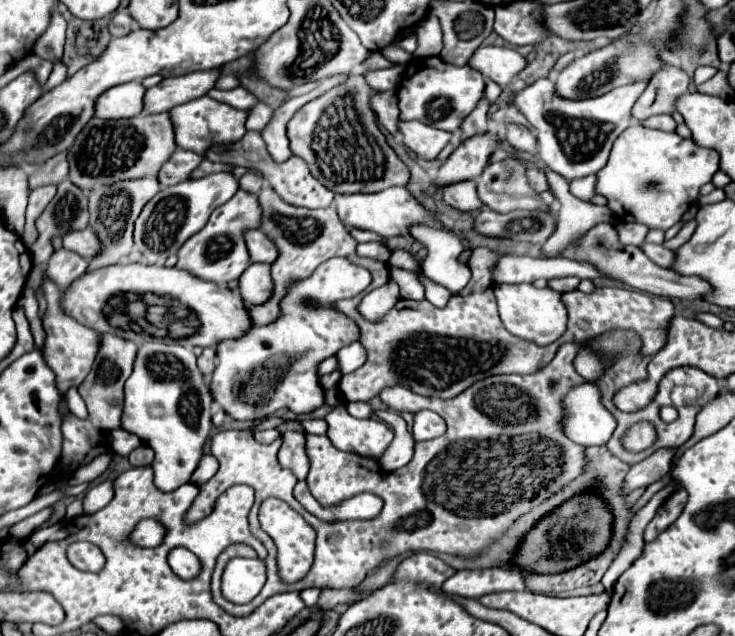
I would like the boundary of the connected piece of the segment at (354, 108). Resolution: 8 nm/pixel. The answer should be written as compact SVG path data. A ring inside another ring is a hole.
M349 72L345 82L331 88L329 92L321 94L319 98L307 102L303 108L299 108L295 112L295 116L289 120L287 124L287 132L289 132L289 140L291 140L291 152L301 156L309 168L311 174L329 190L337 192L337 194L353 194L353 192L381 192L385 188L391 186L405 186L409 182L409 168L401 162L401 158L395 154L395 150L387 144L383 132L379 130L377 122L375 122L375 112L371 108L371 96L377 94L377 90L373 90L361 72ZM325 114L325 126L321 126L319 122L323 120Z

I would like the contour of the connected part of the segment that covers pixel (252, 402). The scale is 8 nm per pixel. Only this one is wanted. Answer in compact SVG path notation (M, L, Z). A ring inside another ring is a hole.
M331 258L323 262L313 276L289 288L287 298L281 302L283 316L279 320L267 326L253 326L249 334L239 340L227 340L223 346L231 350L235 376L229 388L217 388L213 392L223 410L233 420L257 422L281 408L289 408L295 414L309 414L321 408L325 404L325 388L319 384L319 362L359 340L357 324L333 312L333 304L335 300L357 296L369 284L371 274L365 268L351 264L347 258ZM313 296L321 296L321 300ZM307 300L315 300L317 306L307 306Z

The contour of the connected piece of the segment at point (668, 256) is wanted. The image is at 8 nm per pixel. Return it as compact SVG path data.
M643 244L641 246L641 250L655 262L655 264L659 264L659 266L669 266L673 260L675 260L675 252L673 250L667 250L667 248L663 248L663 246L659 246L659 244Z

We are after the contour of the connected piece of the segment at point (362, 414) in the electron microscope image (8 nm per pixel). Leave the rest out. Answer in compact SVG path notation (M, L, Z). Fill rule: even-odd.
M354 402L346 404L347 411L359 419L370 418L373 414L371 406L366 402Z

